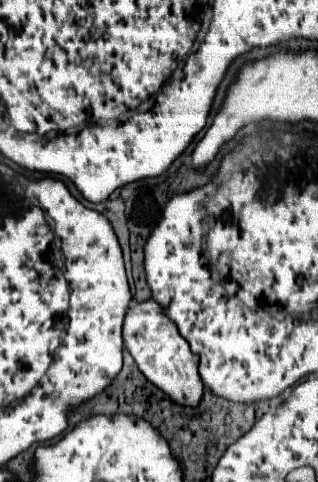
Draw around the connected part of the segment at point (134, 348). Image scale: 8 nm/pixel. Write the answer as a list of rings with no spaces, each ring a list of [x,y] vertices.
[[[153,300],[133,304],[129,308],[123,324],[123,344],[145,378],[161,388],[173,402],[181,406],[199,406],[203,400],[203,382],[197,372],[197,360],[187,348],[187,342],[179,336],[179,332],[175,332],[171,320],[155,308]]]

